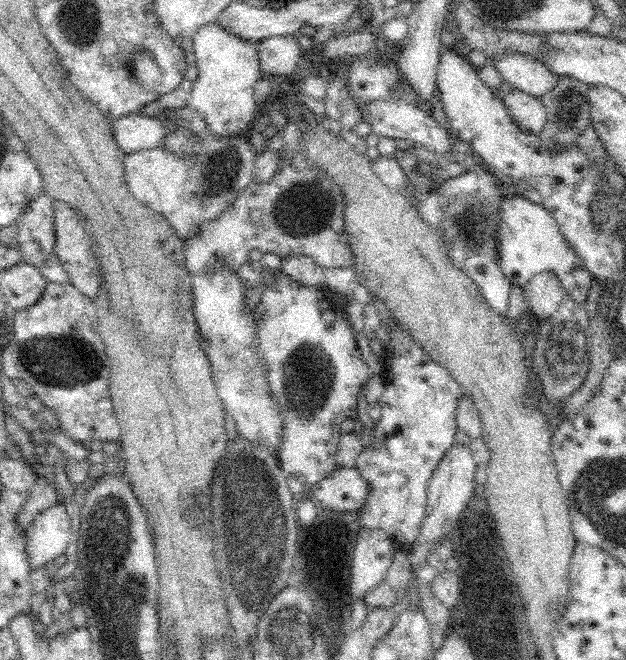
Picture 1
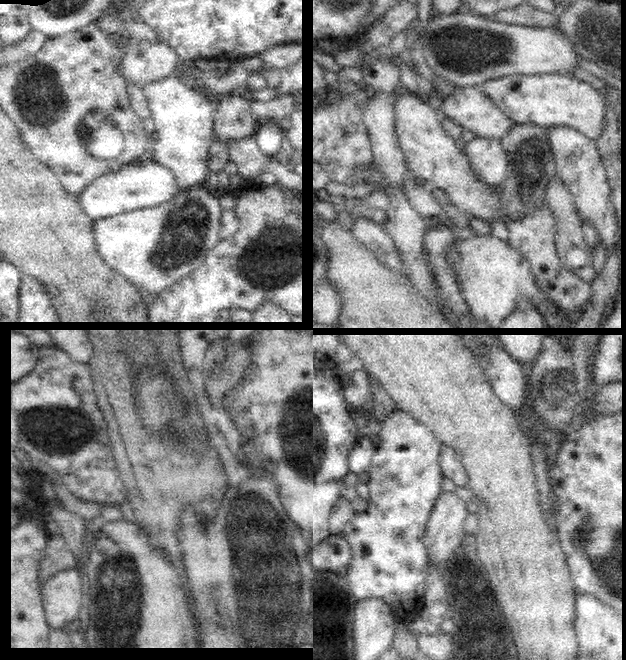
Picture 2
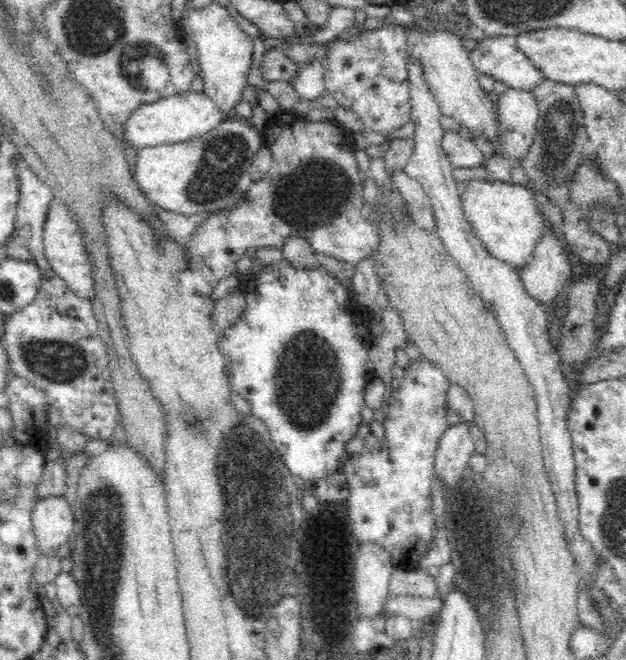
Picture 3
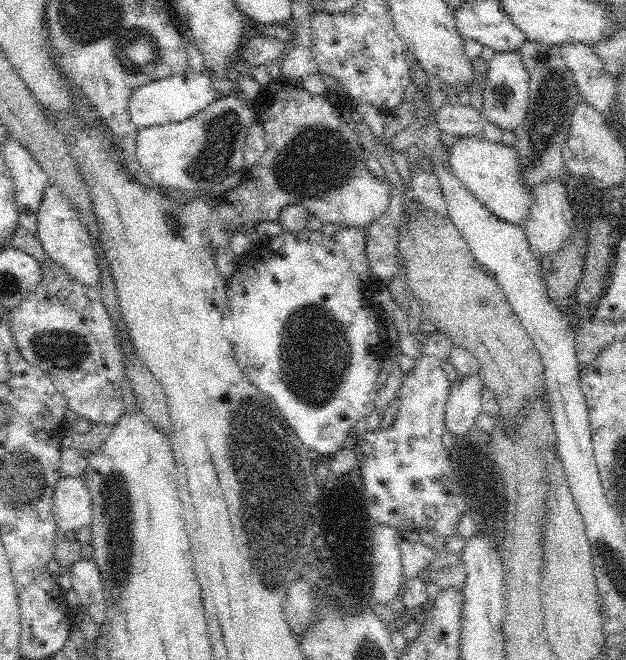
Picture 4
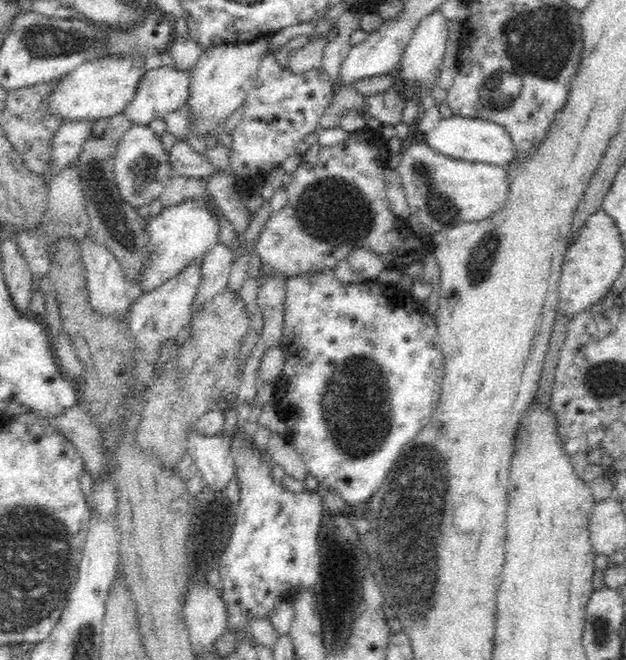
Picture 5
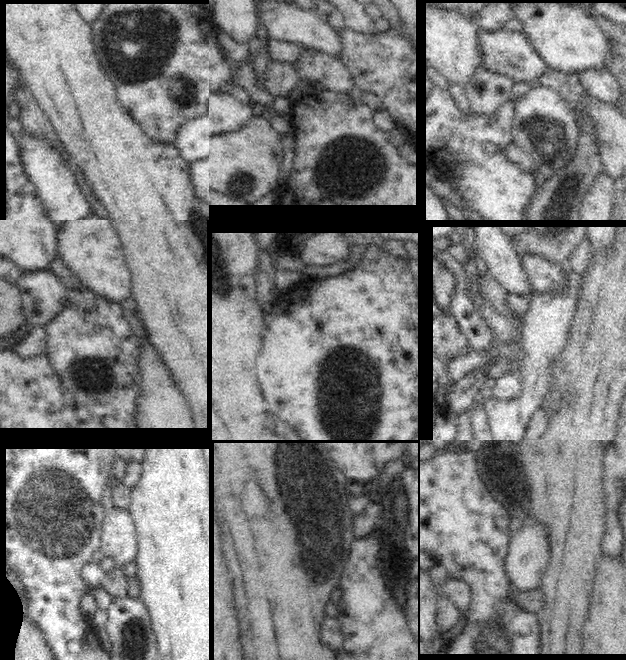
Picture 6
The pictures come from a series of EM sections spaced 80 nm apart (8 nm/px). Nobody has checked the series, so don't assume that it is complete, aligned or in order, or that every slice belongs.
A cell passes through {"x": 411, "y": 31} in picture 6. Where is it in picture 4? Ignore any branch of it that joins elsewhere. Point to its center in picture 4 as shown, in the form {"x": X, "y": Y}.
{"x": 425, "y": 24}

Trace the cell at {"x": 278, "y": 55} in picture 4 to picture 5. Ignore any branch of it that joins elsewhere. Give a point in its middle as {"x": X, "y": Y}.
{"x": 387, "y": 108}

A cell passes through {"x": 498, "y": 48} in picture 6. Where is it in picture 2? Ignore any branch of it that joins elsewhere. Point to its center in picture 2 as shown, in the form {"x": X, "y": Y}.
{"x": 467, "y": 106}

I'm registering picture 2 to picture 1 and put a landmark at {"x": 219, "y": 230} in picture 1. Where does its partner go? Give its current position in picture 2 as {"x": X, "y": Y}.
{"x": 188, "y": 292}

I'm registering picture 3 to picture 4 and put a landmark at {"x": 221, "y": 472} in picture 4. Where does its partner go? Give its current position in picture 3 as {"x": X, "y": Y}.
{"x": 208, "y": 492}

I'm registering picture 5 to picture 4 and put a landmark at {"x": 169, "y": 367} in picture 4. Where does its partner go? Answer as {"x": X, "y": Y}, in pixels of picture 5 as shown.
{"x": 501, "y": 407}

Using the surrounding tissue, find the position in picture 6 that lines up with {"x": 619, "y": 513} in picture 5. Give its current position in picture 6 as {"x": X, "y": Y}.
{"x": 103, "y": 527}

